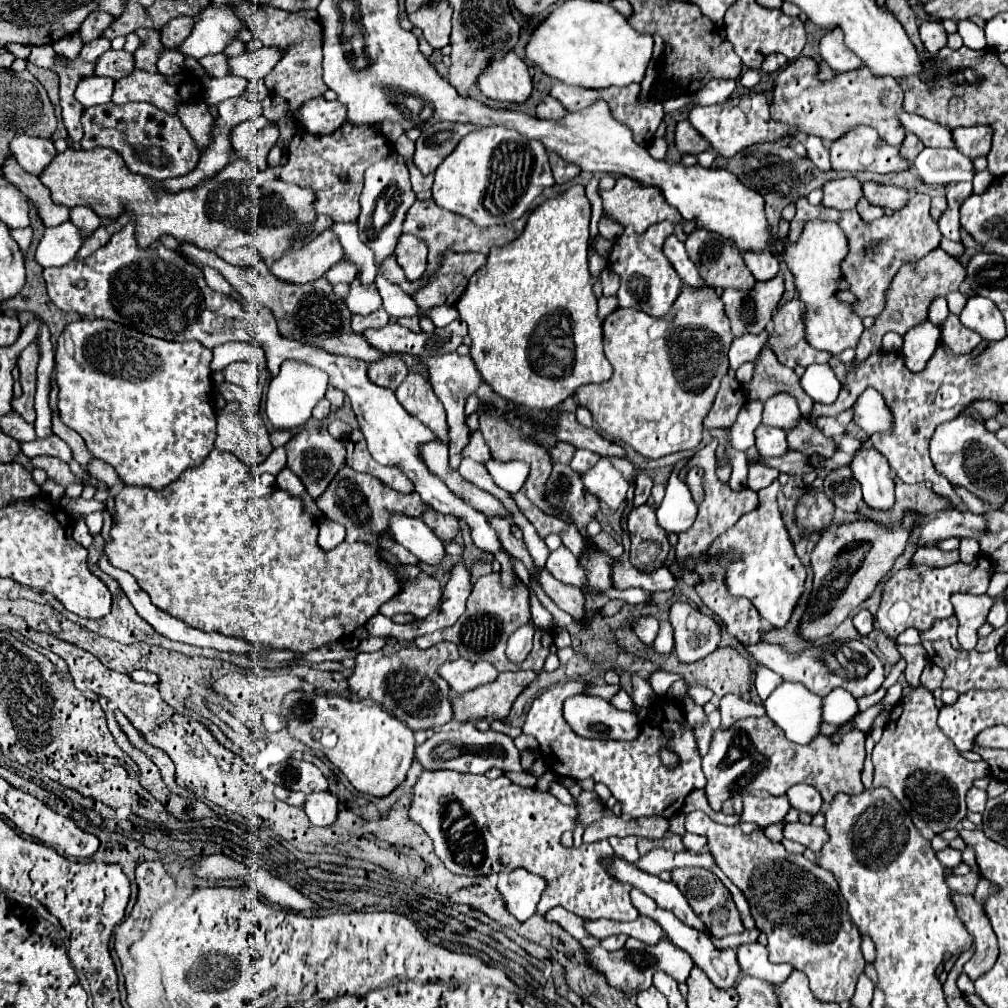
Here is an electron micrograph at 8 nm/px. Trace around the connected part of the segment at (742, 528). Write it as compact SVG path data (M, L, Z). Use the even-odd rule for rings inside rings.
M773 482L765 490L759 490L759 508L741 516L741 520L717 538L711 546L711 554L721 556L721 564L727 566L727 586L733 596L749 598L757 612L775 628L785 628L791 620L795 606L805 590L805 566L793 552L793 542L785 530L777 508L779 482Z

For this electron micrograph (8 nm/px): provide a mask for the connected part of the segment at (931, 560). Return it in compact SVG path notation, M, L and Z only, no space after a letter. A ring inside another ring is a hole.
M921 546L909 566L917 566L917 564L929 564L929 566L945 566L945 564L951 564L951 562L957 562L959 560L959 548L953 550L953 552L943 552L943 550L937 550L935 546Z

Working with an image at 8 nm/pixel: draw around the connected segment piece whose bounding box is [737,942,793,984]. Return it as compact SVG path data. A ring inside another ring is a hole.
M759 942L739 946L737 958L745 974L767 980L771 984L783 984L785 978L793 972L789 964L771 964L767 958L767 948L761 946Z

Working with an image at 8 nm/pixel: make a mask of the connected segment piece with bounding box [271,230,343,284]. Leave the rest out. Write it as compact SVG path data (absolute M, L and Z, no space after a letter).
M325 230L311 244L283 254L271 264L271 272L291 284L307 284L321 278L343 258L343 246L333 230Z

